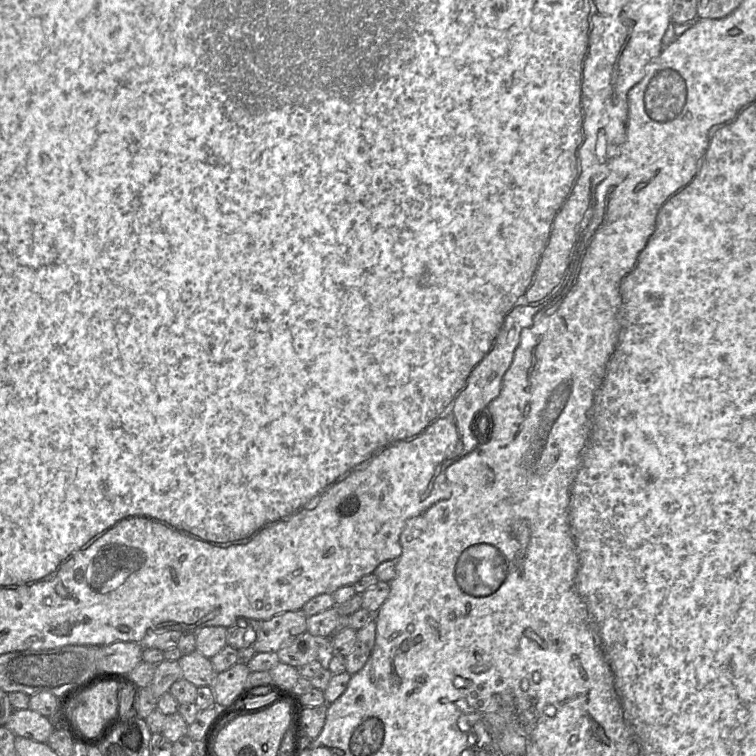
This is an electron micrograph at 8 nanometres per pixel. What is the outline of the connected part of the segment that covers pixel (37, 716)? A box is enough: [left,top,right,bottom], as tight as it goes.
[4,709,54,743]

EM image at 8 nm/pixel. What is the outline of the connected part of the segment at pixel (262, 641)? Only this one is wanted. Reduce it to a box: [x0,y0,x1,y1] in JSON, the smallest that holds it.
[253,610,307,652]

